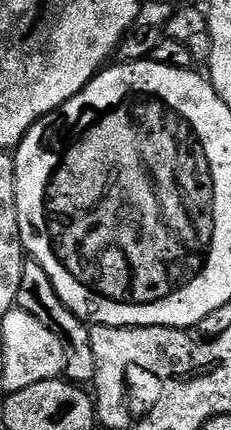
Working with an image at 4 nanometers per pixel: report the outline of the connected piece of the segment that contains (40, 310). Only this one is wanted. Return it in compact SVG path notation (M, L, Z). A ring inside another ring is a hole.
M27 260L24 264L24 276L20 276L20 292L16 303L17 309L28 312L48 328L60 340L64 348L64 374L69 381L75 384L90 384L94 381L96 360L92 356L92 340L90 339L90 326L71 312L60 300L48 272L40 268L40 264Z

